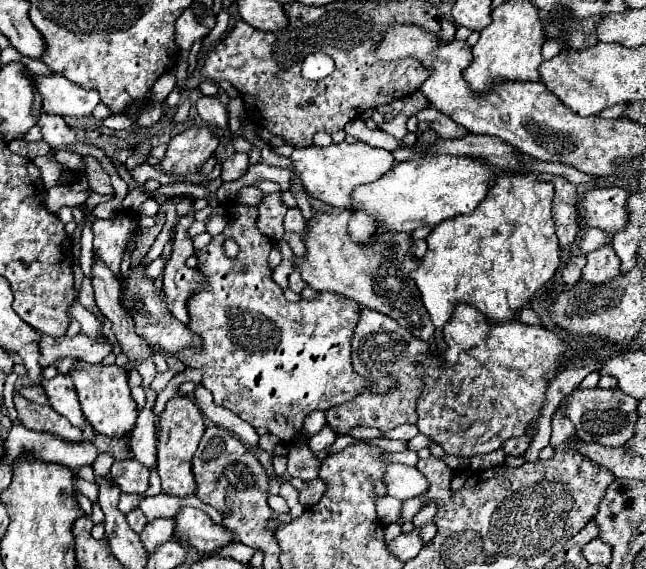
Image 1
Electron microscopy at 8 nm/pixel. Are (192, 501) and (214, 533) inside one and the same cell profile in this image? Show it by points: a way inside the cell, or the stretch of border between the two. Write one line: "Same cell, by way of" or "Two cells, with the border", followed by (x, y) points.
Two cells, with the border (174, 518), (181, 508), (190, 507), (202, 510), (202, 512), (205, 512), (210, 517), (212, 517), (212, 519), (216, 523), (222, 523)

